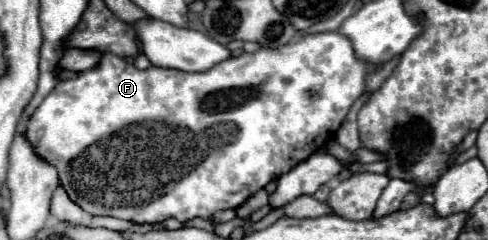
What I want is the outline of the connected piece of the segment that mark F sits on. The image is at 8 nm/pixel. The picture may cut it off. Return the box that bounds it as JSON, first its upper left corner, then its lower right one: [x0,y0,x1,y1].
[25,32,377,224]

